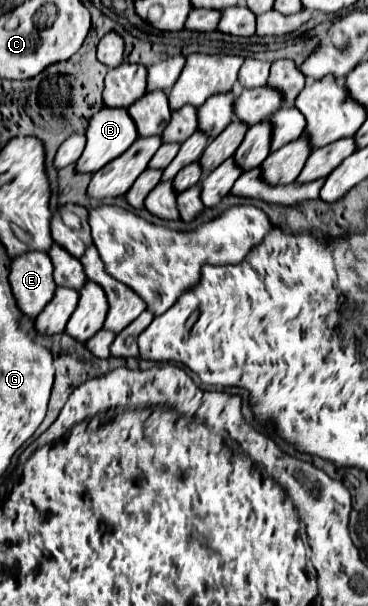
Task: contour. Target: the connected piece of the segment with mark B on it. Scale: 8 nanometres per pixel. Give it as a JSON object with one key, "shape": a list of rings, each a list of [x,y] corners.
{"shape":[[[103,108],[89,120],[85,138],[85,150],[75,162],[77,172],[97,172],[121,156],[139,136],[127,110]]]}

